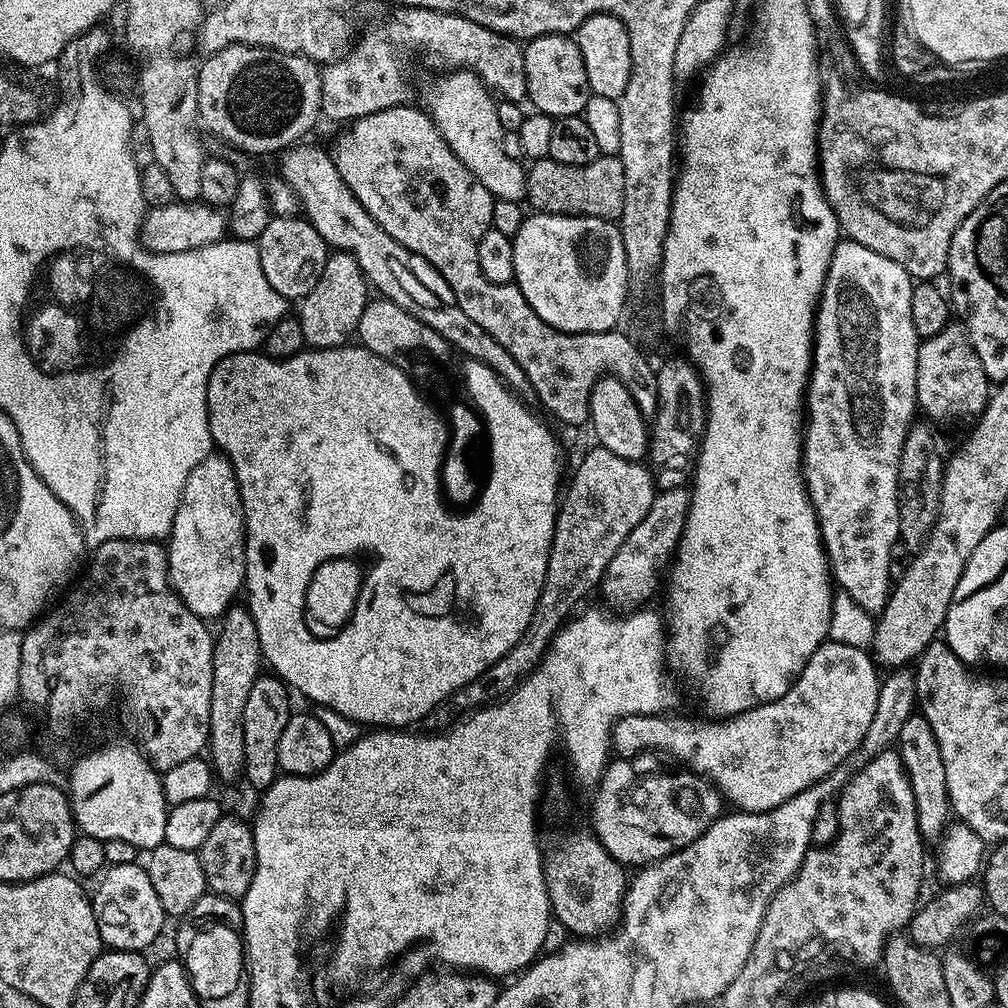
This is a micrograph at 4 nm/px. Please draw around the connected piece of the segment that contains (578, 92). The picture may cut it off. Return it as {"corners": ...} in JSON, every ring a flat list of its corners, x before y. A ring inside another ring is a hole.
{"corners":[[568,34,554,36,535,36,523,45,524,70,526,72,527,99,532,100,532,108,544,112,550,117,581,115,590,95,586,82,586,66,582,66,582,54,578,50,575,39]]}

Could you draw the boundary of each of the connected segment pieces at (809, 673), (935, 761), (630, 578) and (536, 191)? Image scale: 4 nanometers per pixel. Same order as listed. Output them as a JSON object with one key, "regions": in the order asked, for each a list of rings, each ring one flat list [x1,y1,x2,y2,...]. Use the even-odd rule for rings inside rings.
{"regions":[[[825,642,812,655,802,674,792,683,792,689,782,698,760,704,736,716,716,718,713,724,691,724,688,720,671,720,668,714,627,716,612,725,612,752,620,758,636,758,639,752,661,752,673,756,677,765,703,778,719,789,720,795,733,809,742,812,765,812,782,806,794,794,818,783,860,747,874,709,878,707,881,673,865,649]],[[914,714,906,718,905,724,902,725,902,734,898,734,896,744,908,775,910,790,914,792,914,806,918,814,920,835,928,842,939,841,944,835,944,829,950,823,950,805,946,790,946,766,942,766,938,738,934,738,934,730,930,730,930,722,926,722,924,716]],[[687,487,657,491,646,518,630,530,630,538,618,546,618,554,614,554,614,558,610,558,610,566,606,566,604,579,598,585,599,591,604,591,605,605,613,604,608,606,616,610,636,610,649,601,647,599,656,590,656,571,660,568,660,560,667,561,670,554,675,553,689,510,690,492]],[[619,155,600,156,586,166,566,166,545,158,535,161,531,167,527,169,526,200,533,204,536,212,619,221,622,198,626,194,626,174,622,170]]]}

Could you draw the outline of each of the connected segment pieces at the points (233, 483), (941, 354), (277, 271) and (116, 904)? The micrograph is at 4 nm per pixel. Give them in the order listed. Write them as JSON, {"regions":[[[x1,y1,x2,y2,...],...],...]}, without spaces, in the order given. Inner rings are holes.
{"regions":[[[210,455,190,470,166,551,168,583,180,601,195,616,223,617,244,587,244,511,234,470,224,455]],[[950,322,938,334,921,339,916,375,916,403,919,411,929,416,929,421,979,417,988,404,989,395,988,375,986,370,982,370,982,362,963,324]],[[272,216,266,230,262,230,258,243,262,258,262,274,266,274,266,282,270,282,270,286,274,286,274,290,278,290,278,294,282,294,289,302,299,302,306,294,310,294,310,290,322,274,322,266,326,266,330,255,328,244,320,237,318,230,314,230,311,222,300,216]],[[143,863,105,867,99,880,100,885,97,886,96,893,91,893,90,899,101,945,117,952,143,953,144,948,150,947,159,938,160,931,164,928,164,920,166,921,162,902,158,902,158,893,154,891]]]}

